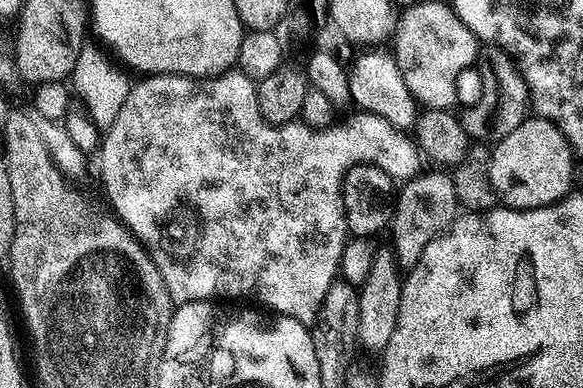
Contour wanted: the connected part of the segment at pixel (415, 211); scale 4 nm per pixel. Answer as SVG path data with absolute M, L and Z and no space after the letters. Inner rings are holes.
M423 171L401 185L394 202L394 219L390 221L388 236L394 239L392 251L399 269L409 270L420 262L424 246L446 231L460 212L460 205L454 189L454 177L449 171Z

